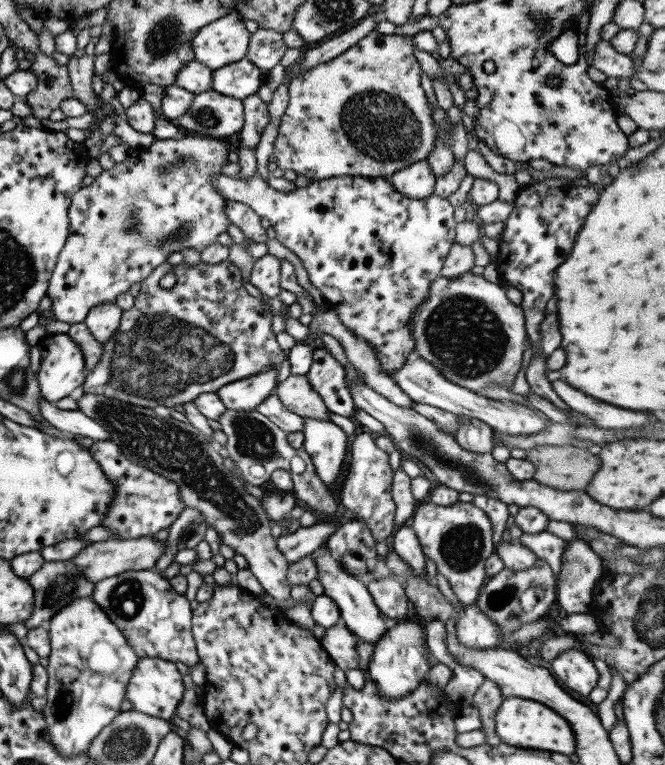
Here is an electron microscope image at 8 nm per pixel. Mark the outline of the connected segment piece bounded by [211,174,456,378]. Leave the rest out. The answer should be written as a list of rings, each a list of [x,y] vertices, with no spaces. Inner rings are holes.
[[[256,174],[247,178],[247,180],[239,180],[237,178],[225,175],[213,175],[211,177],[211,188],[215,188],[215,192],[219,192],[225,201],[235,201],[247,205],[259,218],[267,218],[271,227],[275,232],[275,240],[280,242],[285,248],[288,248],[303,264],[303,268],[309,277],[309,283],[321,291],[325,307],[334,310],[341,323],[356,337],[361,337],[368,341],[374,348],[374,353],[379,360],[379,365],[382,371],[390,378],[393,371],[397,371],[405,359],[411,355],[413,351],[413,336],[410,330],[412,320],[411,314],[415,312],[425,298],[428,298],[431,282],[435,278],[440,277],[440,271],[445,259],[445,255],[449,252],[451,245],[454,243],[454,232],[456,222],[453,221],[453,207],[449,205],[446,198],[438,197],[431,193],[428,197],[422,199],[407,198],[393,190],[387,178],[377,177],[351,177],[351,176],[337,176],[329,177],[324,180],[311,180],[305,187],[295,187],[291,191],[279,192],[269,188],[265,180],[259,178]]]

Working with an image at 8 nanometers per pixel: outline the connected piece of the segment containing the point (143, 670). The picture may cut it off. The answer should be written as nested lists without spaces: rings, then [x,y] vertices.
[[[139,658],[127,681],[125,700],[130,702],[132,709],[137,712],[169,720],[177,708],[177,703],[181,701],[183,689],[185,688],[183,688],[182,676],[172,662],[160,658]]]

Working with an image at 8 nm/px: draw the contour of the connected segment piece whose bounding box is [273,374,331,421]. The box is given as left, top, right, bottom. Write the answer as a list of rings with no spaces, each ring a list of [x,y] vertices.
[[[288,375],[277,383],[273,395],[281,405],[301,418],[331,421],[321,398],[311,389],[305,375]]]

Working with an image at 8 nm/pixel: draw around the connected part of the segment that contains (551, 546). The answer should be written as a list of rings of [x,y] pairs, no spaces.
[[[539,532],[538,534],[521,534],[517,543],[523,547],[529,548],[531,552],[534,552],[536,558],[545,560],[545,563],[549,564],[551,572],[555,576],[559,575],[559,569],[561,569],[561,553],[563,553],[563,547],[565,542],[561,538],[557,538],[555,534],[546,532]]]

